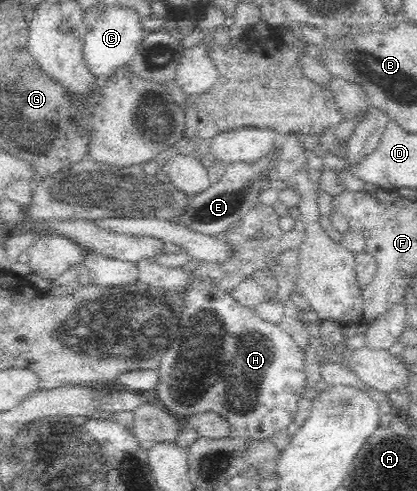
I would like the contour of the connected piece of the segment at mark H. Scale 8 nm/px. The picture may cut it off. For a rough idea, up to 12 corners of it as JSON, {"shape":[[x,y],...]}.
{"shape":[[154,259],[186,293],[154,389],[226,437],[287,430],[310,362],[287,331]]}

